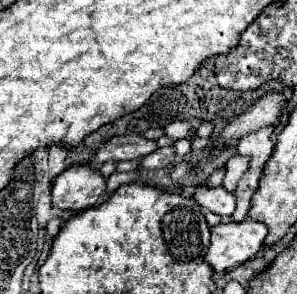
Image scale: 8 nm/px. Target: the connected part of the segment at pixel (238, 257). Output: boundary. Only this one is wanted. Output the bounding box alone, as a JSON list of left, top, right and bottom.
[205,218,267,270]

